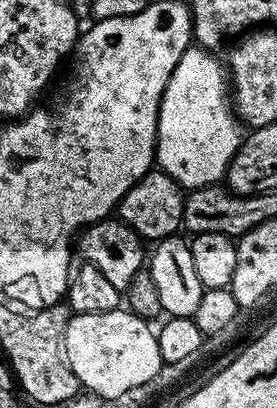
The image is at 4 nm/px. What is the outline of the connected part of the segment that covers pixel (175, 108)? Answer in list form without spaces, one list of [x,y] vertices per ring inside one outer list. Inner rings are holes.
[[[199,45],[188,47],[160,102],[154,152],[159,170],[165,171],[184,189],[219,184],[227,176],[230,161],[241,142],[242,127],[234,114],[230,79],[221,60]]]

